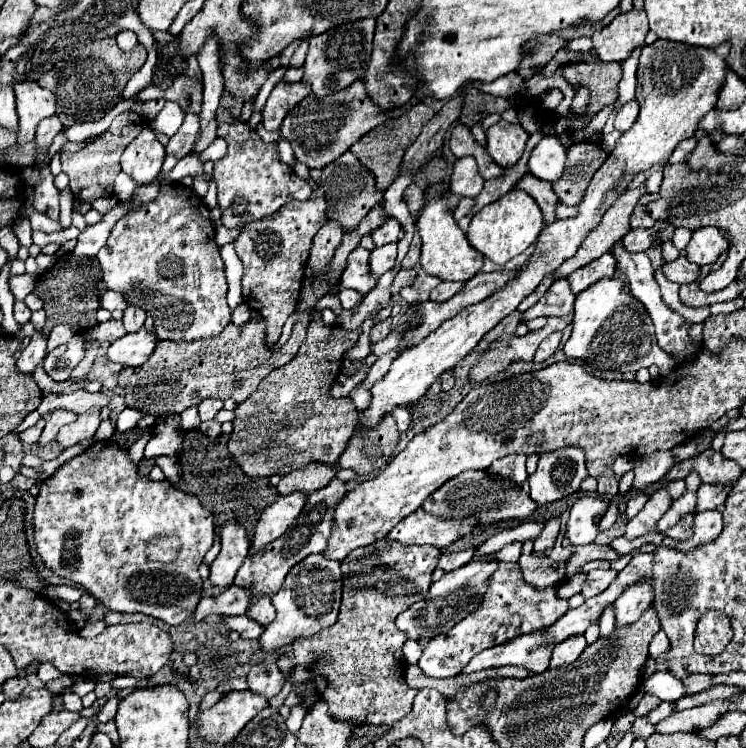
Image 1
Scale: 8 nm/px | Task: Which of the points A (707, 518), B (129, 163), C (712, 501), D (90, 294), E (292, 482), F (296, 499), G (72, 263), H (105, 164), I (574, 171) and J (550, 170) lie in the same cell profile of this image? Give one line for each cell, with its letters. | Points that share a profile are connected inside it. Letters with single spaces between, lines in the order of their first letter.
A
B
C
D G
E
F
H
I
J

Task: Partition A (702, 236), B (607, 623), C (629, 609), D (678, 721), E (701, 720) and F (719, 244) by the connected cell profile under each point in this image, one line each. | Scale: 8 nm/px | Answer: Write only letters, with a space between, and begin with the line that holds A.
A F
B
C
D E

